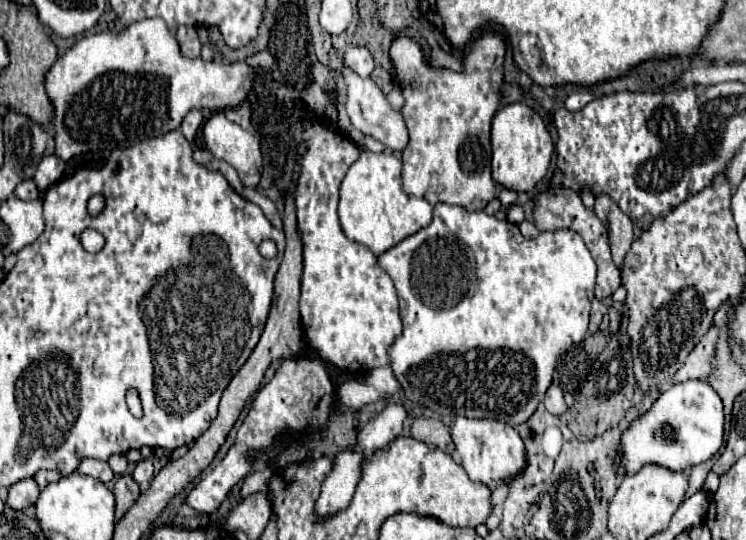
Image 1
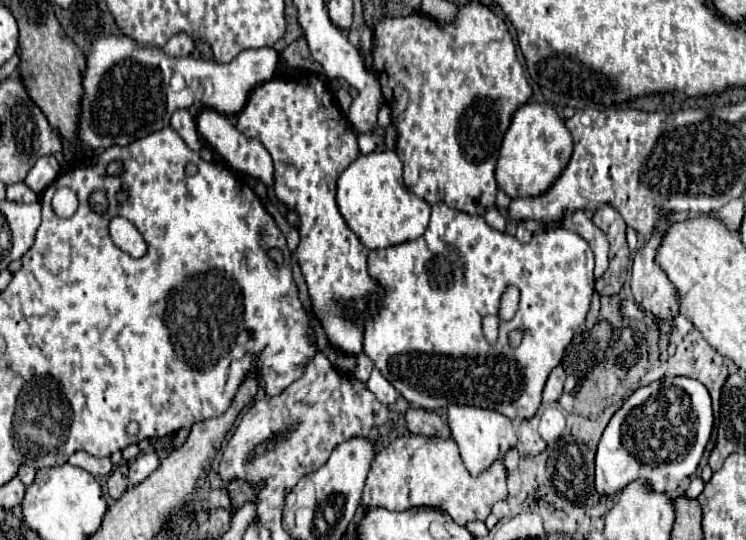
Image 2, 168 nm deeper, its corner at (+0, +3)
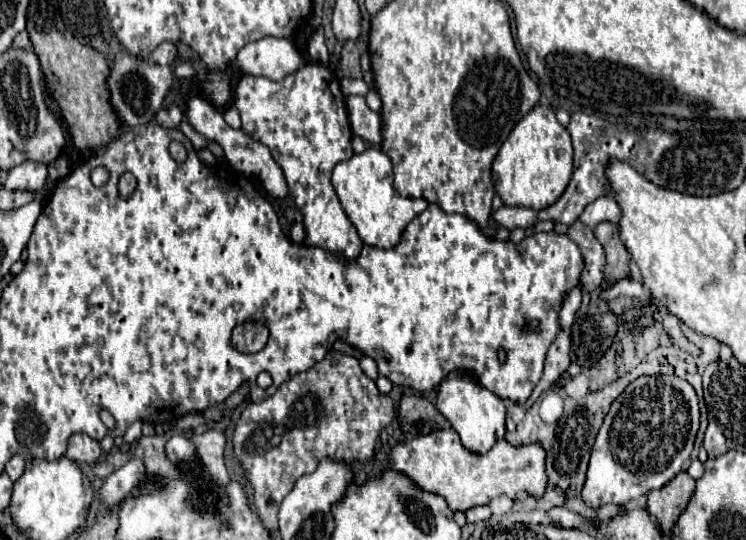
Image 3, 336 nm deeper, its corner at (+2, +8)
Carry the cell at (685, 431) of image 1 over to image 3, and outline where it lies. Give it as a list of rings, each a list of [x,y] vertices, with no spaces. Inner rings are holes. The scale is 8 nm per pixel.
[[[652,375],[652,377],[638,377],[636,381],[632,381],[624,389],[624,393],[612,403],[608,415],[604,417],[604,425],[596,435],[586,471],[586,481],[582,487],[582,501],[592,509],[598,509],[608,503],[626,505],[628,501],[646,495],[650,489],[658,489],[664,483],[668,483],[682,471],[684,463],[692,453],[698,421],[700,421],[698,399],[692,385],[686,383],[684,379],[670,375]]]

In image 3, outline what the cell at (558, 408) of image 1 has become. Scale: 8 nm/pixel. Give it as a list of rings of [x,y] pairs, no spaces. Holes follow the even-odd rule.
[[[562,329],[562,331],[556,335],[556,339],[554,339],[552,347],[548,349],[546,365],[544,365],[544,375],[542,375],[540,383],[536,385],[536,389],[534,389],[534,393],[532,393],[532,397],[526,401],[524,409],[526,409],[526,407],[530,407],[530,405],[532,405],[532,401],[536,401],[536,399],[540,397],[540,393],[542,393],[542,391],[550,389],[550,387],[558,381],[558,377],[560,377],[560,375],[568,369],[568,365],[570,365],[570,335]]]

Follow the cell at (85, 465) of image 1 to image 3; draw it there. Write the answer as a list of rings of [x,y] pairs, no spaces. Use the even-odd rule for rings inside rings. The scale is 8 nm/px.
[[[74,433],[68,441],[68,451],[66,457],[76,461],[76,463],[88,463],[94,465],[96,461],[100,461],[100,445],[98,441],[94,441],[92,437],[84,435],[84,433]]]

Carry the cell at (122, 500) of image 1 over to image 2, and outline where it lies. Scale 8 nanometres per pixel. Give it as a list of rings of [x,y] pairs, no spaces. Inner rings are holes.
[[[116,468],[114,474],[108,478],[108,494],[114,500],[120,500],[126,490],[128,490],[128,478],[120,472],[120,468]]]

